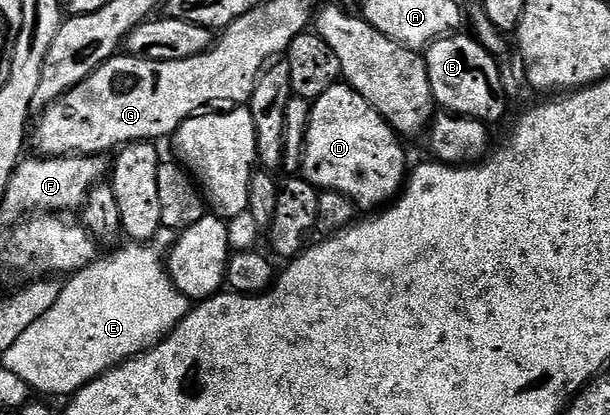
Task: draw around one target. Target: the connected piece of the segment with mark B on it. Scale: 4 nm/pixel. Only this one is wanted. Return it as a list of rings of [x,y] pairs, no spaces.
[[[463,35],[440,36],[426,49],[425,59],[435,103],[456,116],[472,116],[484,122],[499,120],[507,112],[507,92],[499,73],[500,61],[485,51],[474,35]]]

